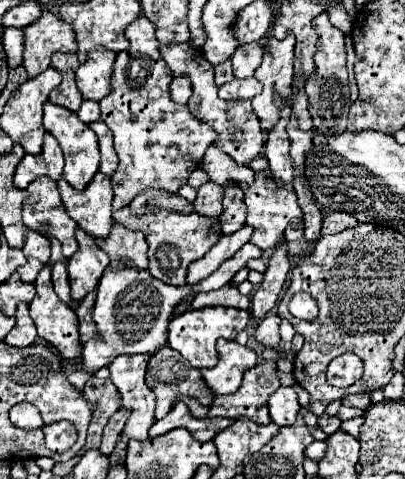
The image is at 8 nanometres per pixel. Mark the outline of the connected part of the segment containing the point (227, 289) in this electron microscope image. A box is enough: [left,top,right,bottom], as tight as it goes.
[191,285,251,309]

